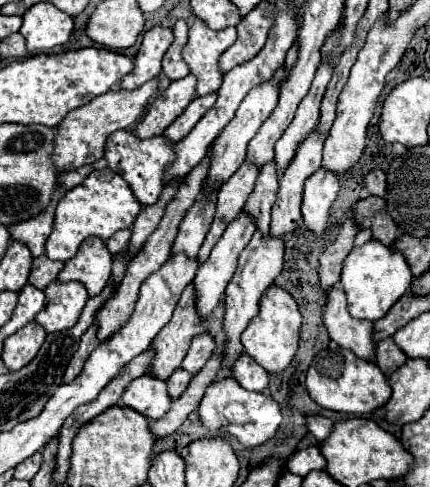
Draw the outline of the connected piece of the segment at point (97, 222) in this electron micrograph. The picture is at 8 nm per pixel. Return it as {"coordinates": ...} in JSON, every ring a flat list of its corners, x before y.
{"coordinates":[[105,168,105,170,93,170,79,186,75,186,73,190,69,190,55,212,55,222,53,222,53,230,47,238,47,258,53,260,69,260,77,254,79,244,87,238,87,236,99,236,101,240,111,238,117,230,123,228,131,228,133,226,133,218,137,218,137,214,141,212,141,204,137,202,137,198,133,196,129,184,125,184,125,180]]}

